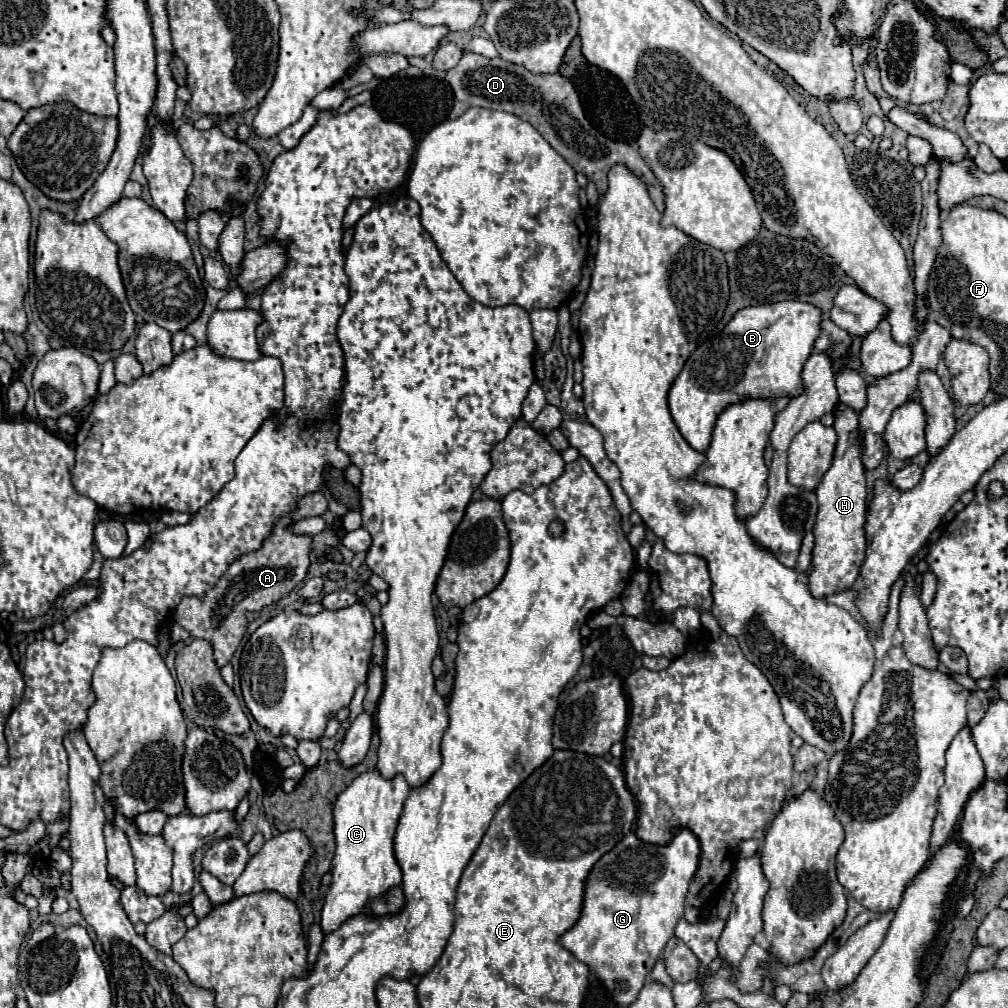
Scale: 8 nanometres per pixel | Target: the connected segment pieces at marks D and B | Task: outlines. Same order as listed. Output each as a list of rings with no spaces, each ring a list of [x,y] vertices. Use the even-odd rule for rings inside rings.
[[[466,52],[462,60],[446,72],[446,82],[454,90],[454,106],[450,118],[464,114],[472,106],[516,114],[518,118],[530,122],[576,172],[582,172],[588,180],[592,180],[600,196],[606,192],[608,170],[614,164],[622,164],[648,186],[652,202],[660,212],[664,212],[662,186],[656,180],[654,172],[646,166],[638,150],[630,144],[616,142],[600,134],[584,116],[580,96],[574,90],[572,82],[566,80],[562,74],[532,74],[524,66],[506,62],[502,58],[486,58],[474,52]]]
[[[784,300],[762,304],[742,308],[732,316],[714,342],[700,344],[690,354],[668,392],[672,418],[686,442],[694,450],[706,452],[714,424],[730,404],[750,398],[774,400],[780,396],[798,396],[804,390],[802,368],[820,336],[822,320],[822,310],[808,302]]]

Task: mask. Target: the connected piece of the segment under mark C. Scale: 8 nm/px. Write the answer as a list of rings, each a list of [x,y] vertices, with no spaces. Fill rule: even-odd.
[[[372,770],[358,776],[338,796],[334,806],[336,854],[332,858],[332,884],[320,920],[324,934],[334,932],[348,918],[372,914],[368,902],[402,884],[402,870],[394,856],[394,832],[408,794],[410,786],[402,776],[384,780],[378,770]]]

